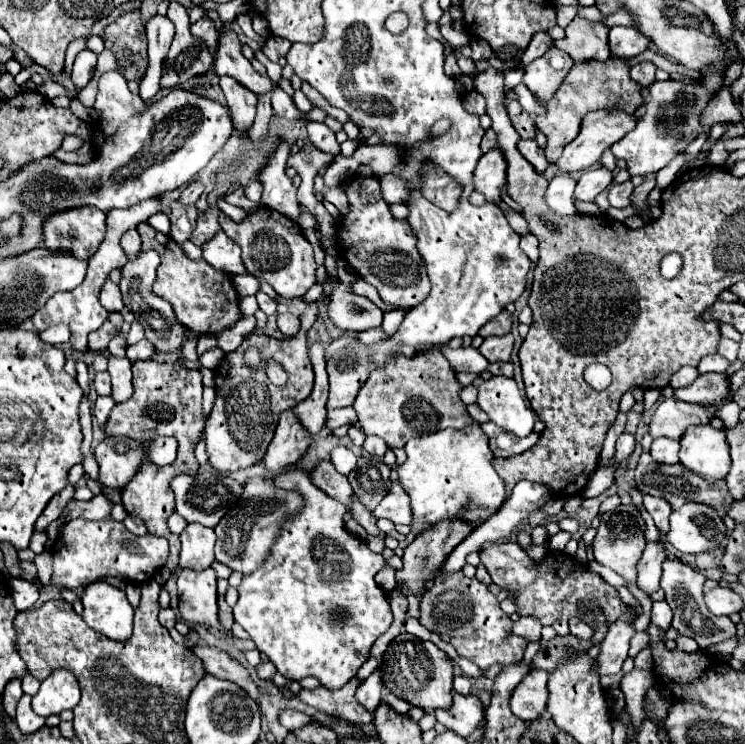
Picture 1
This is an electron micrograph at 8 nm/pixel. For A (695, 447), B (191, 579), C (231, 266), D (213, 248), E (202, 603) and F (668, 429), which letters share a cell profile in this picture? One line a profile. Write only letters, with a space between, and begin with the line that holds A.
A
B E
C D
F

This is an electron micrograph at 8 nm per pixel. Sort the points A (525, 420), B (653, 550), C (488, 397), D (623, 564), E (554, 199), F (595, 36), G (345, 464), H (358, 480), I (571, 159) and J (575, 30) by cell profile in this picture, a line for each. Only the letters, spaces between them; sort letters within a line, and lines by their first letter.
A C
B
D
E
F J
G
H
I

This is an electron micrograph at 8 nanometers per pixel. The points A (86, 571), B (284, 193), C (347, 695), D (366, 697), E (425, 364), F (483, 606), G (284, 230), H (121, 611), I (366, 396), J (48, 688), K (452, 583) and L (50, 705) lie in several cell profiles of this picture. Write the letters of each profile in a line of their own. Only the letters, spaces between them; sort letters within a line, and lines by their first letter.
A
B
C
D
E I
F K
G
H
J L

